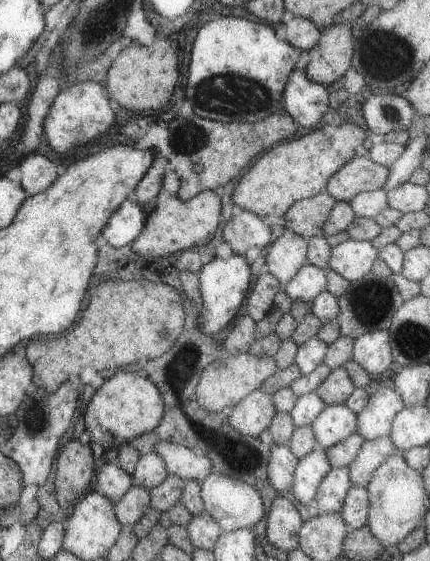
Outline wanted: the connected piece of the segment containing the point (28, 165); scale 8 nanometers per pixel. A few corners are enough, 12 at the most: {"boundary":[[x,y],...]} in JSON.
{"boundary":[[38,153],[16,165],[26,195],[56,179],[56,165]]}

